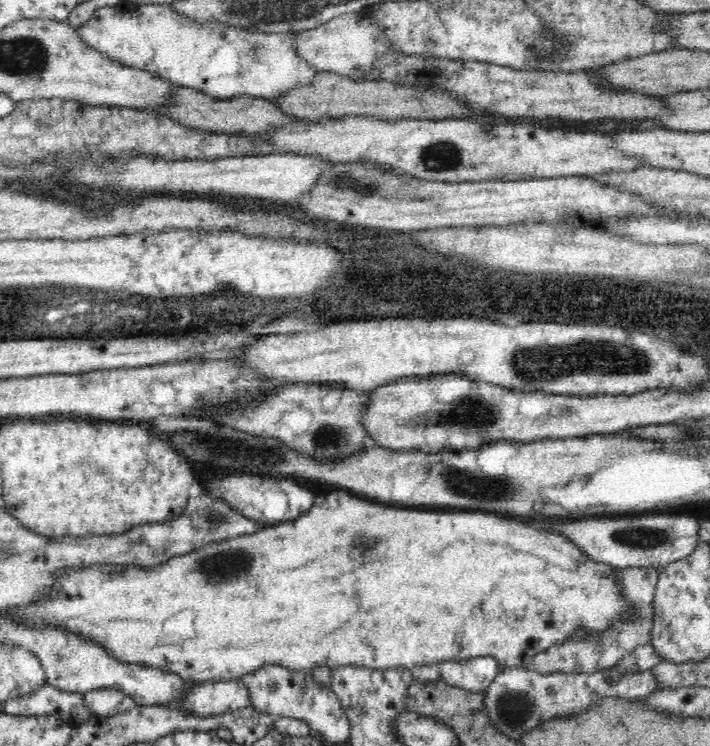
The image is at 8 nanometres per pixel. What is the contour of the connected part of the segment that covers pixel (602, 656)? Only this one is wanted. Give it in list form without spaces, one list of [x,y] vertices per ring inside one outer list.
[[[658,566],[630,567],[617,570],[617,592],[624,599],[622,614],[612,620],[602,630],[578,628],[562,644],[552,644],[548,650],[538,652],[534,658],[538,672],[596,672],[604,668],[617,666],[636,647],[651,643],[654,622],[655,593],[659,584],[660,570]]]

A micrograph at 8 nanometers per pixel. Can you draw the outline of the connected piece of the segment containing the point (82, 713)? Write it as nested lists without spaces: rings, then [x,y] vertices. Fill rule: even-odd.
[[[46,680],[22,696],[10,697],[5,701],[5,712],[26,716],[57,715],[71,722],[72,728],[93,716],[86,704],[85,695],[61,690]]]

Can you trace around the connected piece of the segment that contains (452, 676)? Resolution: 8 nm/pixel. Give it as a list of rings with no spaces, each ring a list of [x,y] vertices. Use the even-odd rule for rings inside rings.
[[[480,656],[470,660],[436,662],[426,666],[414,666],[413,678],[420,681],[442,681],[454,687],[470,691],[487,690],[502,672],[503,664],[494,656]]]

